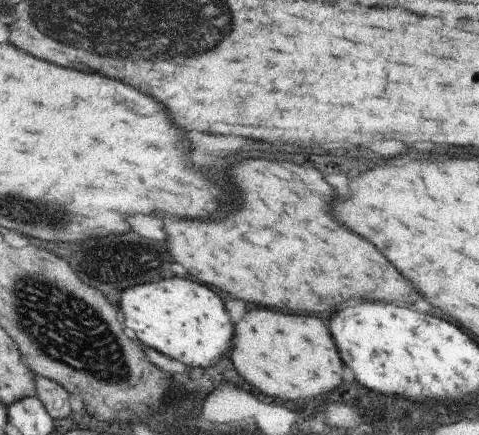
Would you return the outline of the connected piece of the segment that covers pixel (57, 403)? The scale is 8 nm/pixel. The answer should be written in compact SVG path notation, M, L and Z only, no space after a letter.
M34 374L33 396L42 403L44 411L52 419L66 419L70 417L70 405L68 404L68 392L60 385L52 383L48 378Z

